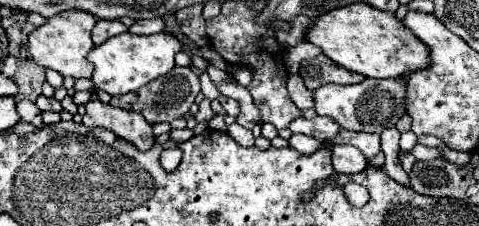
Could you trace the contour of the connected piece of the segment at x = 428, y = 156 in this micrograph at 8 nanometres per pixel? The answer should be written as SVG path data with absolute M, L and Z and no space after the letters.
M416 144L412 148L412 156L416 160L434 160L434 158L440 158L442 152L438 152L438 148L428 148L428 146L422 146L422 144Z

